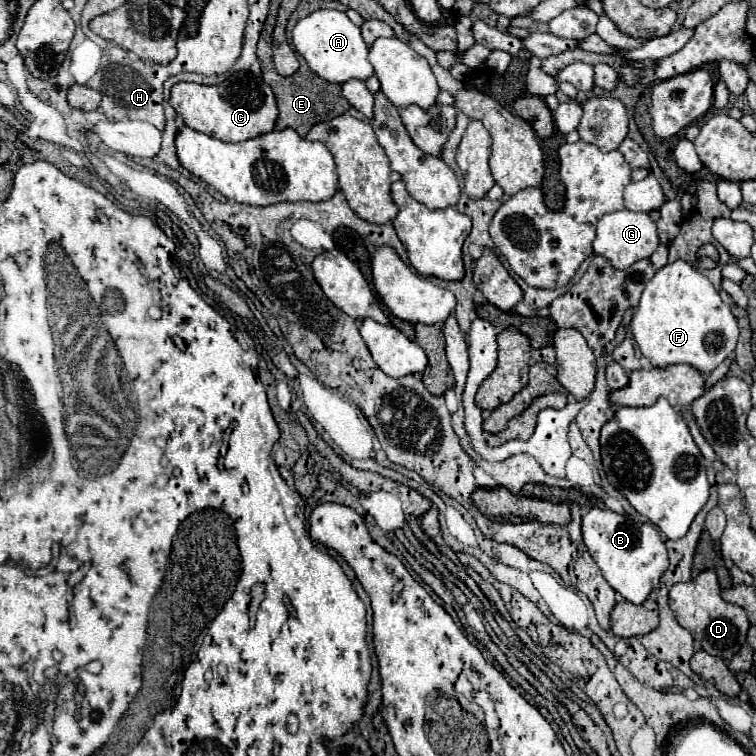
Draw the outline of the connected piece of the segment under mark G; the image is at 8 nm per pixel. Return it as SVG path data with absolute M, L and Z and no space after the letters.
M619 210L605 214L597 224L597 238L593 240L593 254L605 256L613 268L627 270L637 260L647 260L659 246L657 226L645 212Z

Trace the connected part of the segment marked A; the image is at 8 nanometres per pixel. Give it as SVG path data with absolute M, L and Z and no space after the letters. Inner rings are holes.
M315 10L305 16L293 28L293 46L307 60L309 68L329 82L347 82L351 78L367 80L373 74L373 66L367 60L369 46L361 38L359 26L355 26L345 12L339 10Z

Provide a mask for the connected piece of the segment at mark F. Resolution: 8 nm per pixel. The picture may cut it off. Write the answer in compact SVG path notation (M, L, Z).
M675 260L671 264L665 264L647 282L647 286L641 294L639 306L635 308L635 314L631 320L631 332L637 340L643 356L651 362L653 368L667 368L673 364L689 364L695 370L701 370L703 376L709 376L725 358L733 356L737 336L739 336L737 320L731 314L731 308L719 298L719 292L713 288L713 284L707 280L707 276L699 274L685 260Z

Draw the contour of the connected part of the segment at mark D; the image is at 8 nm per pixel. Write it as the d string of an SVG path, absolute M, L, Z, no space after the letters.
M705 570L689 582L675 584L669 592L669 608L673 610L677 622L685 630L689 630L695 642L699 642L699 646L711 656L731 660L747 638L747 630L749 630L747 614L743 608L729 604L721 598L721 588L717 584L717 574L713 570Z

